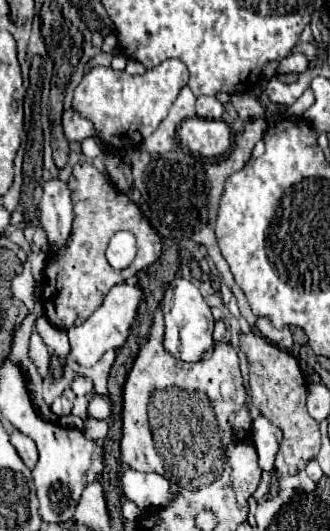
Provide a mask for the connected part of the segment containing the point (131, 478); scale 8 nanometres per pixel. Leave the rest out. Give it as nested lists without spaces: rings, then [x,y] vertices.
[[[122,471],[120,473],[120,491],[126,499],[138,505],[142,513],[166,505],[174,495],[170,493],[170,483],[156,473],[140,471]]]

